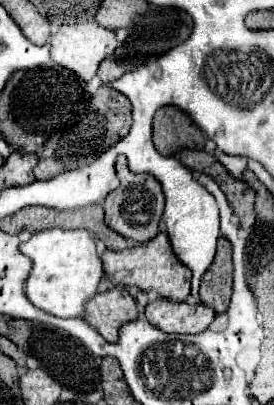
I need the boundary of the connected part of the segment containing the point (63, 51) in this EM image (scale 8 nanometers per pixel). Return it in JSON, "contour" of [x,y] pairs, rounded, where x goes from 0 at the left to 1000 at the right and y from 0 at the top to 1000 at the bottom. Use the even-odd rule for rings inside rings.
{"contour":[[[303,52],[274,62],[230,62],[215,81],[186,91],[186,146],[230,170],[274,180],[296,200],[325,200],[354,180],[361,156],[383,141],[398,141],[420,126],[420,116],[427,116],[420,81],[405,81],[398,72],[361,72],[347,52]]]}

